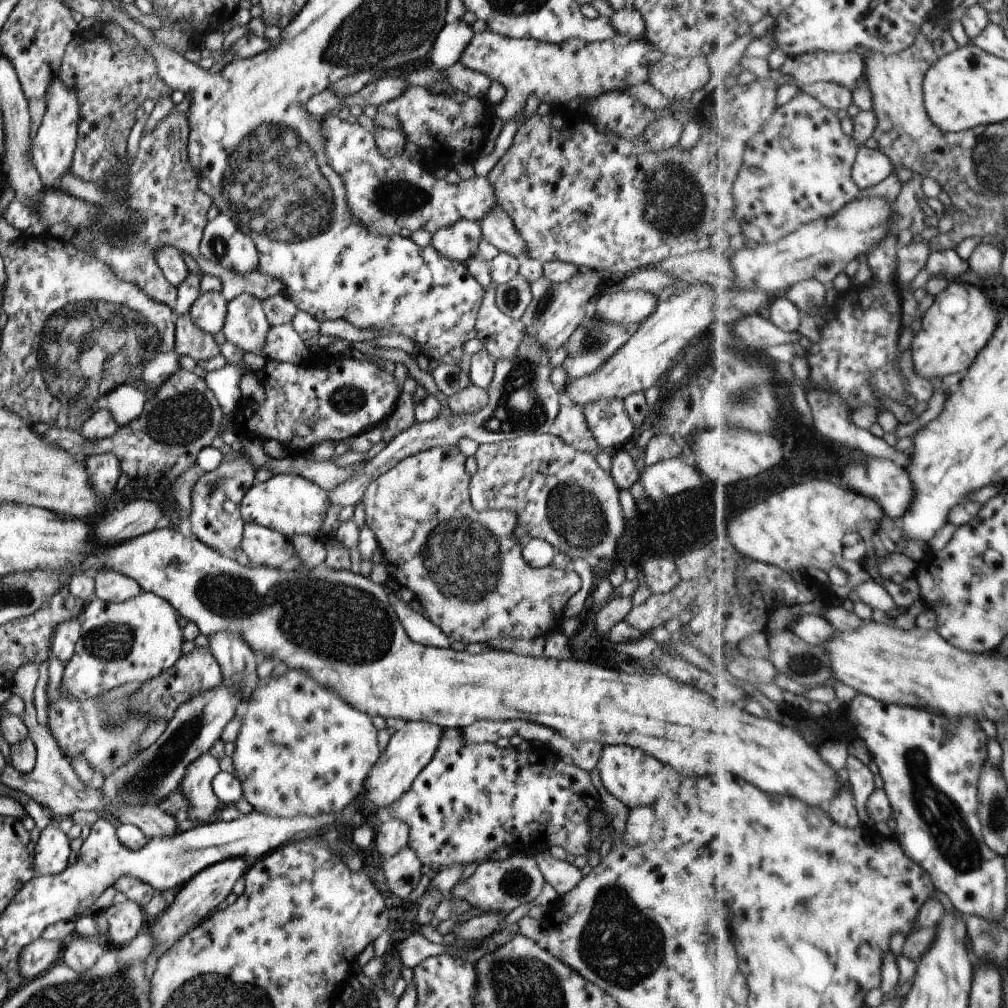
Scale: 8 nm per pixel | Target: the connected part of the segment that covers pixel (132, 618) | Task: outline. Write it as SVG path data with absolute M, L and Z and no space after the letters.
M140 593L136 598L123 603L107 603L98 598L91 601L78 617L81 624L80 636L75 644L72 658L65 664L61 688L72 699L89 699L102 695L126 682L151 681L159 674L170 670L181 657L184 641L183 629L178 624L177 610L164 598L154 593Z

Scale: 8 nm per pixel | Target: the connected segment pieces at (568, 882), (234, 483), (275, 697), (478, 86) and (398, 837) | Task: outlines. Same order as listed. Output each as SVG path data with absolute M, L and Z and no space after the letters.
M544 848L537 854L535 860L545 882L551 884L560 897L576 888L576 885L583 879L582 872L578 867L570 862L556 859L548 848Z
M246 454L234 462L221 462L213 471L202 473L191 490L190 530L207 547L213 548L228 558L243 557L241 550L243 539L243 521L240 501L254 484L256 471Z
M288 669L284 676L278 678L269 676L262 680L259 679L258 686L251 694L250 702L245 705L241 714L243 715L243 723L237 740L234 742L235 752L232 756L235 766L234 775L240 779L243 797L253 806L254 810L266 816L293 819L297 816L314 818L318 815L340 814L361 794L367 774L381 755L376 739L378 729L372 724L371 716L352 708L335 691L320 686L302 670Z
M460 61L454 63L447 72L441 72L449 77L451 89L458 89L468 97L486 97L491 80L480 71L465 67Z
M390 818L374 835L374 846L383 858L393 858L405 849L408 839L408 825Z

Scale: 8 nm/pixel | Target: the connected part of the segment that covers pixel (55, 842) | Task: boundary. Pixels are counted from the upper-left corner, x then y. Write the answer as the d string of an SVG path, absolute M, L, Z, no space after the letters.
M47 826L34 844L34 862L37 876L54 876L68 867L70 841L58 827Z

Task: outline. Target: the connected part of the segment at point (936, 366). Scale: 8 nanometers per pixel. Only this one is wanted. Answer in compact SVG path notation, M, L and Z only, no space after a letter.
M952 283L948 290L945 290L938 298L935 298L926 306L925 311L922 325L918 327L919 331L914 333L911 356L913 357L915 371L919 376L927 380L931 378L946 378L950 374L960 374L960 372L966 374L972 368L972 364L976 362L976 358L980 356L980 352L995 337L1000 325L998 320L1004 316L1004 314L996 310L996 306L986 296L984 289L970 284L959 283Z

